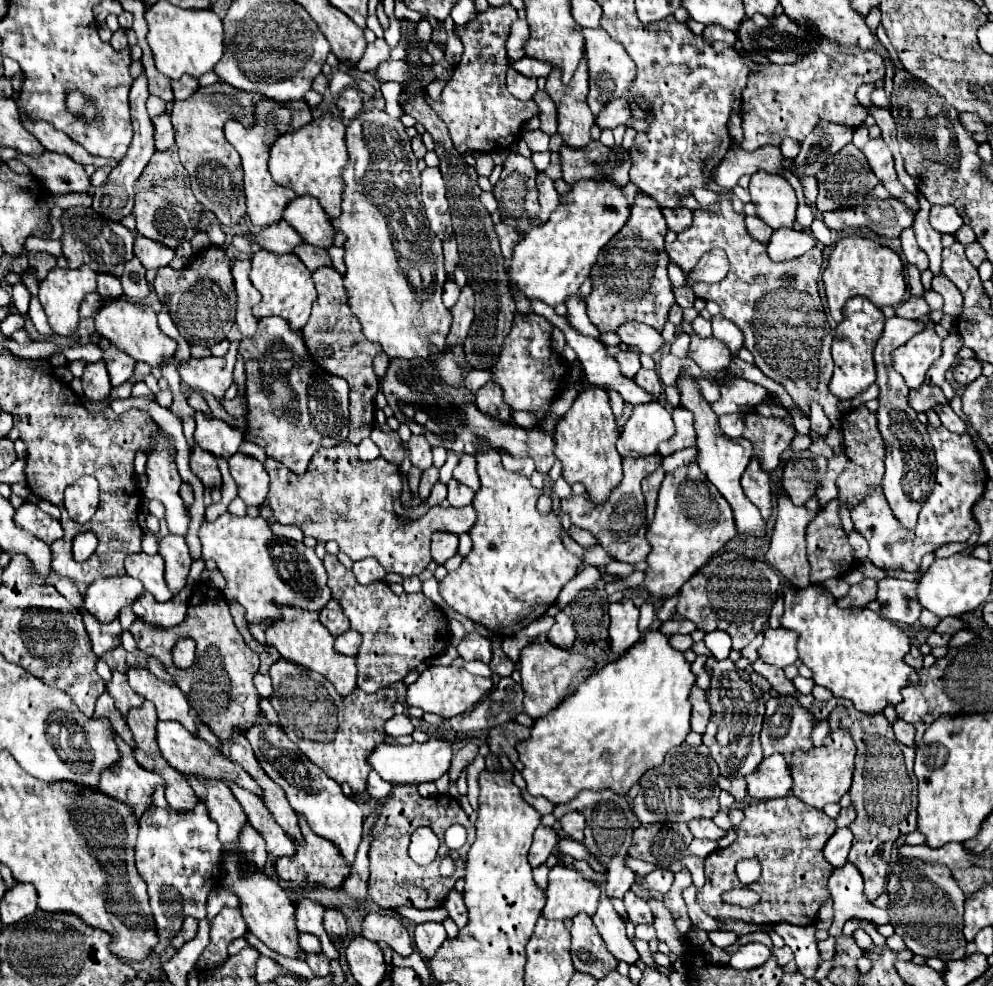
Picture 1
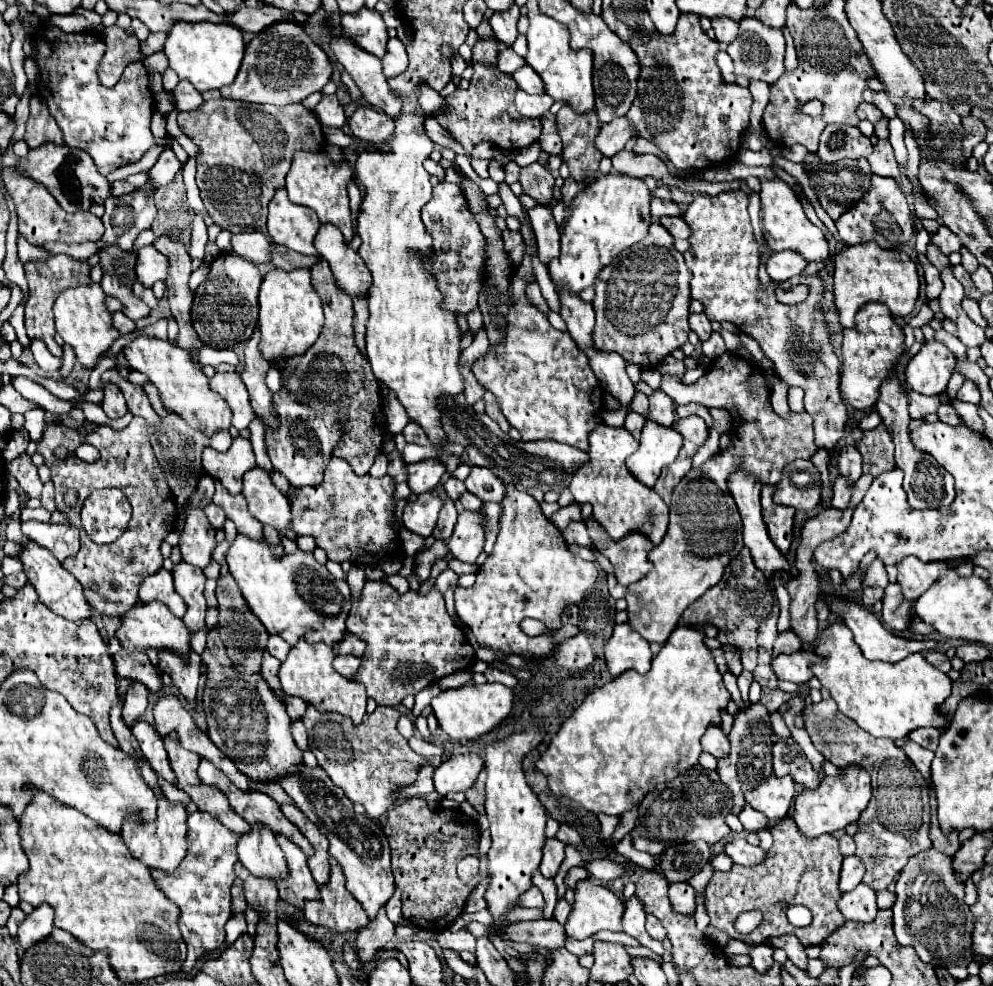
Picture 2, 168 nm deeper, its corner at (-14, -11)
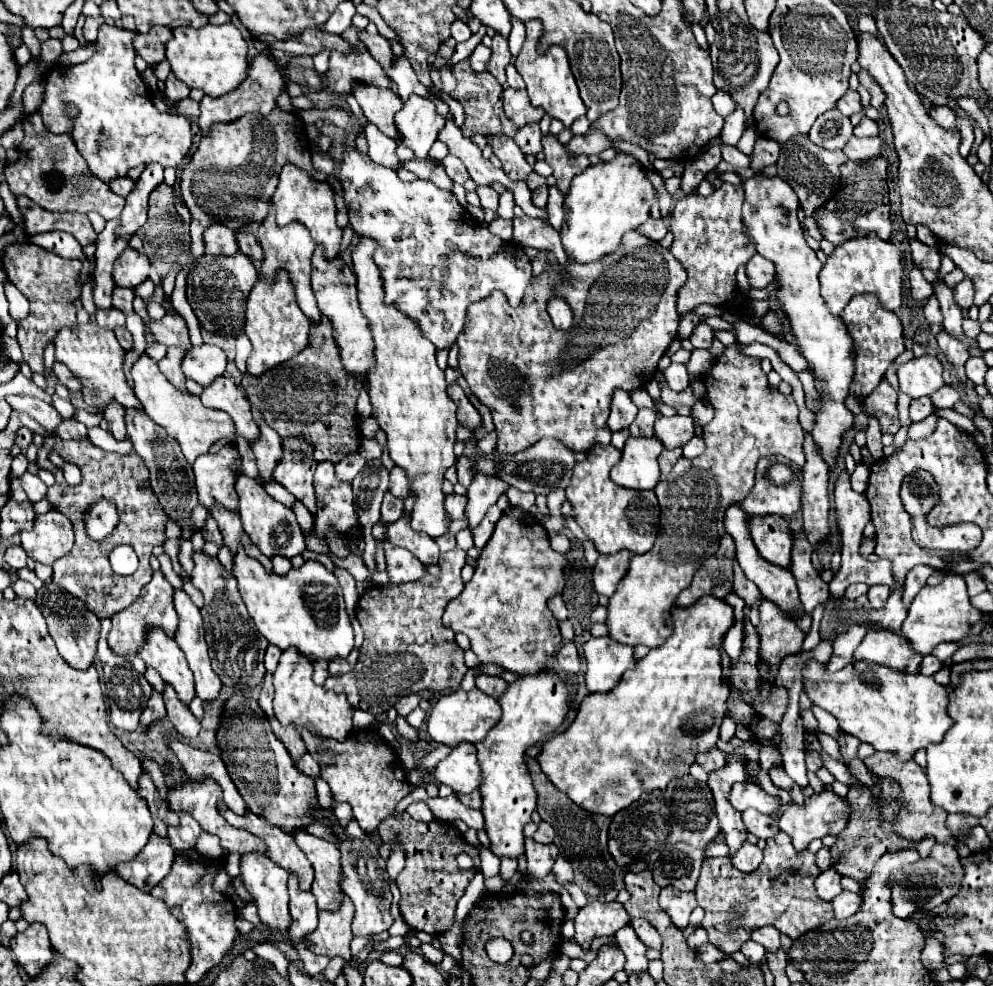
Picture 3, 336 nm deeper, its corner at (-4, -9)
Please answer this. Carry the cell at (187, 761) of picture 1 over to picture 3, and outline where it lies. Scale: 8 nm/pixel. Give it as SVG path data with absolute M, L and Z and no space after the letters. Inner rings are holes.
M222 802L220 812L234 828L248 830L256 834L260 840L264 840L270 860L290 872L296 872L300 878L300 888L310 890L310 884L314 878L312 864L308 862L306 854L296 846L290 834L284 834L284 830L280 830L278 826L272 826L266 818L260 818L260 814L252 814L250 810L246 810L246 814L232 814L228 806L224 806Z

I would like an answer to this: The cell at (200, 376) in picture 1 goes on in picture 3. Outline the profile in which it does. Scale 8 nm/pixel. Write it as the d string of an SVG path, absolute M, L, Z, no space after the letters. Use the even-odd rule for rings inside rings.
M226 376L216 378L216 382L212 382L204 388L200 400L206 408L224 410L226 414L230 414L236 424L236 432L242 434L246 440L258 438L258 426L252 420L246 394L230 378L226 378Z

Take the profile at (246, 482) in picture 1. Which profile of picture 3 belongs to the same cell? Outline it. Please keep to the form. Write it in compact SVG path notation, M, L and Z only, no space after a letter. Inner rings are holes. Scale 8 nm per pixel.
M240 474L238 480L236 480L236 492L238 492L238 498L240 498L240 504L238 504L238 514L242 518L242 524L244 524L244 530L246 534L250 536L250 540L268 556L286 556L286 558L292 558L296 554L302 554L304 548L306 548L306 542L304 542L304 534L300 532L300 526L296 522L296 516L294 512L284 506L282 502L274 500L272 496L266 494L266 490L260 486L258 480L254 478L248 478L246 474Z

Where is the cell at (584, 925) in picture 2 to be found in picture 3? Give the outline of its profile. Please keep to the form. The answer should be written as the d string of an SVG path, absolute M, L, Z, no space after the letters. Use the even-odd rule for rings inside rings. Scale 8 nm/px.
M590 898L574 918L574 938L584 950L588 950L590 942L596 936L614 936L616 930L620 930L628 922L630 918L620 902L602 902L600 898Z

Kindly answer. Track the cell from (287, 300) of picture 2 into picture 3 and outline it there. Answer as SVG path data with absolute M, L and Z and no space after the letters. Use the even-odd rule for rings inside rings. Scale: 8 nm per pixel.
M276 270L276 278L272 282L258 280L248 296L246 308L246 324L244 332L252 342L252 354L248 358L248 372L252 376L260 376L266 370L294 358L308 344L310 320L304 318L304 312L298 308L292 282L286 270Z

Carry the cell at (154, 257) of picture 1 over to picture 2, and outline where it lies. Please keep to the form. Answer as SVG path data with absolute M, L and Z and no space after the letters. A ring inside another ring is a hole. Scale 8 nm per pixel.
M154 246L138 248L136 256L136 282L140 282L146 288L152 288L154 282L166 280L168 274L168 260L164 254L160 254Z

